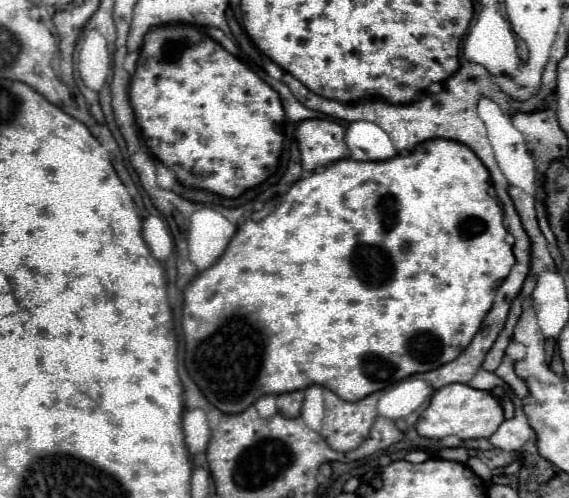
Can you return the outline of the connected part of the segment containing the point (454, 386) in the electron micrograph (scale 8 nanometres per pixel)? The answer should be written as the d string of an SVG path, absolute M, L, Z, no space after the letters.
M451 383L433 393L429 407L421 413L415 429L421 437L443 439L447 435L455 435L459 439L479 439L491 437L503 419L501 403L489 391L479 391L463 383Z

